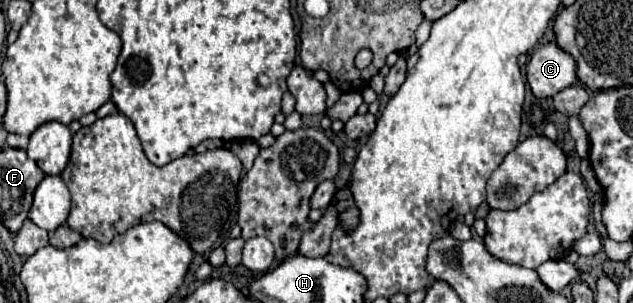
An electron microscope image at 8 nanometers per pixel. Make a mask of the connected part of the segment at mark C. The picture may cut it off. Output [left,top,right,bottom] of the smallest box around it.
[527,42,575,98]

